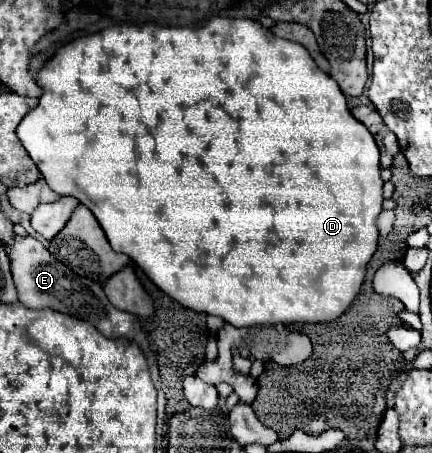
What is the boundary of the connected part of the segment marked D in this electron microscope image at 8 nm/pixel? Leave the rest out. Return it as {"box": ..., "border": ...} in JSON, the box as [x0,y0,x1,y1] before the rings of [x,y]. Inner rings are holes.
{"box":[17,16,383,328],"border":[[[215,16],[208,20],[195,21],[191,26],[161,26],[161,24],[123,24],[123,26],[113,26],[109,30],[97,32],[89,36],[75,38],[73,42],[61,46],[39,70],[37,80],[39,86],[43,86],[43,94],[39,96],[39,102],[33,110],[27,112],[27,116],[21,120],[21,124],[17,126],[17,136],[21,138],[21,144],[25,146],[27,154],[31,156],[31,160],[37,164],[41,176],[47,180],[47,184],[51,186],[51,190],[55,190],[61,196],[75,196],[81,204],[85,204],[95,218],[99,218],[101,228],[105,230],[109,244],[115,252],[127,254],[165,294],[169,294],[173,300],[177,300],[181,306],[191,308],[195,312],[207,312],[213,316],[221,316],[223,320],[231,322],[233,326],[241,328],[241,326],[255,326],[255,324],[293,324],[293,322],[329,322],[333,318],[337,318],[339,314],[343,314],[347,310],[347,306],[351,306],[351,302],[355,300],[355,296],[361,290],[363,278],[365,278],[365,266],[371,260],[373,252],[377,250],[377,226],[375,226],[375,218],[379,216],[381,202],[383,202],[383,180],[381,180],[381,168],[379,168],[379,148],[371,136],[371,132],[367,132],[367,128],[355,120],[347,108],[347,100],[343,96],[343,92],[339,90],[337,82],[327,76],[325,72],[321,72],[315,64],[315,60],[309,56],[307,48],[299,46],[297,42],[287,42],[283,38],[275,38],[275,34],[271,34],[271,30],[263,28],[257,20],[249,18],[231,18]]]}

